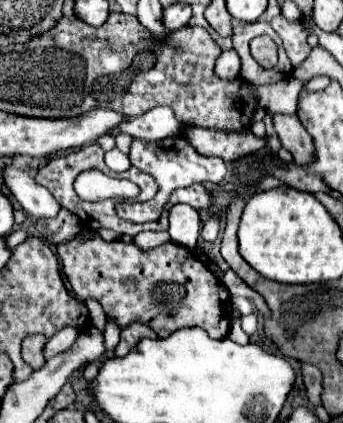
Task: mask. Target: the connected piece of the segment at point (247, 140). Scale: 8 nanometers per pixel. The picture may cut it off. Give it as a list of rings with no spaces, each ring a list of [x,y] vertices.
[[[190,126],[184,130],[184,138],[200,150],[204,156],[218,156],[226,162],[244,158],[246,154],[256,154],[266,146],[266,138],[256,138],[252,132],[226,132],[202,126]]]

